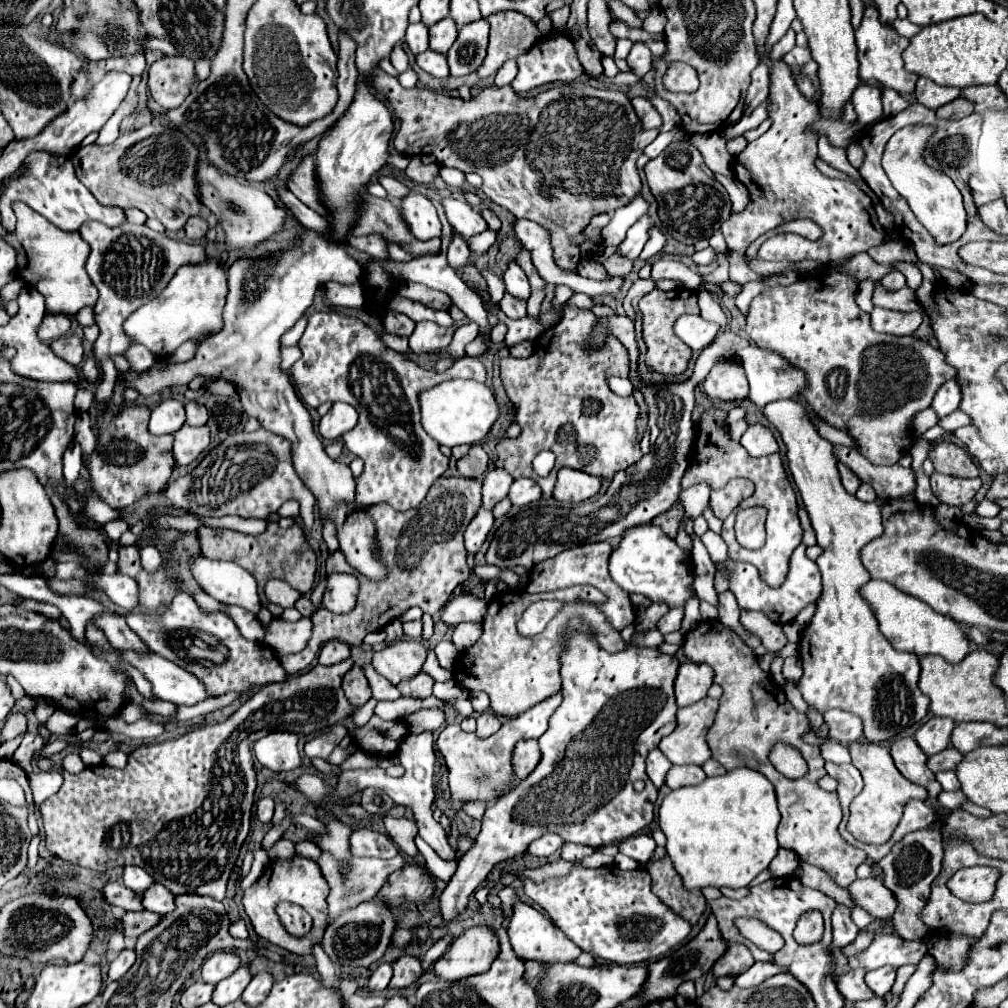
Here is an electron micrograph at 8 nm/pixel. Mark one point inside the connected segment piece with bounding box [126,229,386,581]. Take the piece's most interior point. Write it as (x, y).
(265, 298)

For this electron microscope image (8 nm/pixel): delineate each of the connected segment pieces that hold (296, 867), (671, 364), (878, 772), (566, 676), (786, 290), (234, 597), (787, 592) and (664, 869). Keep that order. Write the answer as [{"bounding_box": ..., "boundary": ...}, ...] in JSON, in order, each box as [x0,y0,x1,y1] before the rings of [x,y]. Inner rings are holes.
[{"bounding_box":[242,855,328,955],"boundary":[[[296,855],[292,861],[288,863],[274,863],[270,865],[264,875],[254,883],[254,887],[248,891],[248,895],[242,899],[244,903],[244,911],[248,913],[254,931],[268,943],[278,945],[290,953],[298,953],[304,955],[306,953],[306,945],[310,945],[310,941],[314,941],[314,937],[322,937],[324,929],[322,929],[322,921],[326,921],[326,893],[328,893],[328,885],[326,879],[322,877],[322,873],[318,873],[318,865],[310,859],[304,859],[300,855]],[[280,901],[290,901],[296,903],[300,907],[304,907],[310,917],[312,917],[312,929],[310,933],[306,933],[304,937],[294,937],[290,935],[284,925],[278,921],[276,915],[276,905]]]},{"bounding_box":[638,289,698,375],"boundary":[[[654,289],[652,293],[648,293],[640,299],[638,309],[642,313],[642,339],[646,343],[646,365],[648,365],[648,369],[662,373],[662,375],[684,373],[688,369],[692,349],[676,337],[674,321],[684,313],[698,313],[696,293],[688,291],[688,289],[672,289],[672,291]]]},{"bounding_box":[846,743,928,845],"boundary":[[[854,743],[848,745],[850,753],[852,753],[852,763],[854,767],[862,773],[864,777],[864,789],[862,793],[850,803],[850,819],[846,829],[854,835],[854,839],[868,843],[868,845],[882,845],[886,843],[900,817],[904,811],[904,805],[912,799],[922,799],[926,801],[928,793],[924,787],[914,785],[912,781],[908,781],[906,777],[902,777],[902,773],[896,769],[890,751],[884,745],[870,745],[870,743]]]},{"bounding_box":[440,621,680,925],"boundary":[[[572,621],[570,625],[570,643],[566,653],[562,653],[560,667],[564,701],[550,717],[548,731],[538,739],[542,759],[524,781],[518,781],[510,789],[510,793],[506,793],[506,797],[500,797],[494,807],[492,803],[488,805],[482,817],[480,835],[476,837],[472,849],[460,857],[456,873],[448,881],[446,889],[440,893],[440,913],[444,925],[450,925],[456,915],[468,907],[468,897],[484,883],[486,875],[492,871],[494,865],[522,855],[534,839],[546,833],[556,833],[568,843],[602,847],[612,841],[622,841],[636,835],[654,819],[658,789],[648,779],[644,771],[644,761],[648,753],[656,749],[660,741],[676,727],[678,707],[674,697],[674,679],[678,675],[680,661],[672,655],[664,655],[656,647],[640,649],[630,645],[620,653],[606,653],[604,649],[598,649],[594,645],[586,623]],[[636,779],[646,781],[646,787],[640,793],[636,793],[632,787]]]},{"bounding_box":[746,273,956,465],"boundary":[[[824,273],[818,277],[798,279],[794,285],[786,287],[766,287],[750,305],[746,333],[758,347],[778,349],[778,353],[790,357],[794,365],[802,365],[802,369],[806,369],[810,389],[806,389],[804,397],[820,419],[836,429],[846,429],[858,441],[858,451],[874,465],[894,465],[914,443],[912,417],[930,407],[938,387],[956,377],[956,371],[946,363],[940,349],[924,343],[922,339],[912,335],[896,337],[876,333],[870,327],[868,313],[854,303],[856,289],[858,281],[848,273]]]},{"bounding_box":[192,555,260,619],"boundary":[[[196,555],[192,573],[208,595],[228,605],[240,605],[258,619],[260,597],[256,593],[256,579],[246,569],[234,563]]]},{"bounding_box":[716,545,822,621],"boundary":[[[800,545],[790,559],[790,571],[786,581],[782,583],[782,587],[778,589],[770,589],[758,575],[758,569],[750,563],[740,563],[740,561],[732,561],[726,559],[722,563],[716,563],[716,571],[720,571],[728,583],[730,583],[730,591],[736,595],[736,601],[740,605],[740,609],[748,609],[748,611],[760,611],[764,615],[768,615],[772,621],[774,619],[796,619],[796,615],[810,603],[816,603],[818,597],[822,595],[822,583],[820,583],[820,571],[818,565],[806,557],[806,545]]]},{"bounding_box":[646,857,706,925],"boundary":[[[670,857],[646,863],[646,871],[652,877],[652,893],[658,895],[670,909],[684,917],[690,925],[696,925],[706,907],[706,899],[700,889],[686,889],[676,873]]]}]

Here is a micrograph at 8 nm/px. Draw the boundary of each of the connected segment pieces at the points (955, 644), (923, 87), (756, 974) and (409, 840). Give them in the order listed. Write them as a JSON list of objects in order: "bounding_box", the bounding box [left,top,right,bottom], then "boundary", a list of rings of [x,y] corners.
[{"bounding_box":[860,579,970,665],"boundary":[[[870,579],[866,585],[862,585],[860,595],[872,607],[872,611],[880,623],[880,631],[884,633],[886,639],[892,641],[894,649],[910,651],[910,653],[916,653],[918,657],[924,657],[928,653],[942,655],[952,665],[958,663],[966,655],[966,651],[970,651],[970,643],[968,643],[964,631],[958,627],[958,623],[954,623],[950,617],[946,617],[942,613],[936,613],[930,605],[912,597],[910,593],[896,589],[892,583]]]},{"bounding_box":[914,77,960,109],"boundary":[[[920,77],[916,83],[916,91],[914,91],[918,103],[926,105],[928,109],[938,109],[942,105],[946,105],[948,101],[954,101],[956,97],[960,97],[960,89],[956,87],[942,87],[936,85],[934,81]]]},{"bounding_box":[734,963,788,989],"boundary":[[[754,963],[746,973],[738,975],[738,977],[734,979],[734,983],[736,983],[738,987],[746,989],[746,987],[754,987],[754,985],[762,983],[764,979],[768,979],[768,977],[772,977],[772,975],[788,971],[787,967],[772,965],[772,963]]]},{"bounding_box":[384,817,418,857],"boundary":[[[384,817],[384,827],[390,835],[390,839],[402,849],[404,855],[408,857],[416,857],[418,849],[414,845],[414,837],[418,835],[418,825],[414,823],[414,819],[408,817]]]}]

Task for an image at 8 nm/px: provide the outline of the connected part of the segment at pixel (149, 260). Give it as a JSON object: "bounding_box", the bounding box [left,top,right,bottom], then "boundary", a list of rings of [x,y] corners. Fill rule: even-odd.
{"bounding_box":[80,223,206,403],"boundary":[[[84,223],[80,227],[80,235],[92,247],[90,257],[86,261],[86,271],[96,289],[100,291],[100,297],[94,305],[96,325],[100,327],[100,337],[94,343],[94,355],[102,367],[102,381],[96,387],[96,399],[100,403],[108,403],[118,375],[112,363],[112,355],[120,355],[132,345],[126,333],[122,333],[122,323],[140,305],[158,297],[158,293],[170,283],[170,279],[182,265],[202,263],[206,259],[206,253],[202,245],[174,241],[162,233],[152,231],[146,225],[134,223],[126,223],[120,229],[110,229],[102,223]]]}

